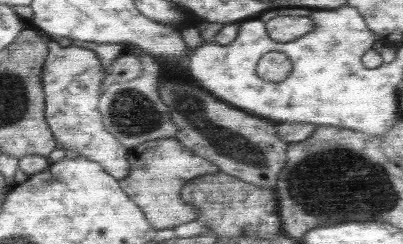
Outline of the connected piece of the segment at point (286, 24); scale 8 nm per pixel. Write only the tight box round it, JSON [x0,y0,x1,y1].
[265,16,316,43]

